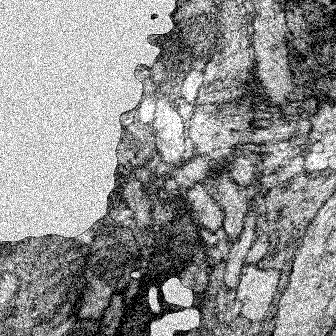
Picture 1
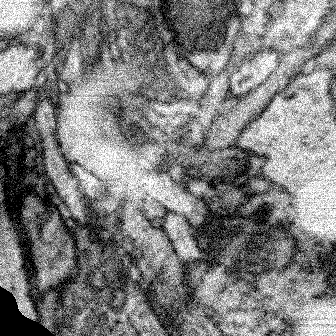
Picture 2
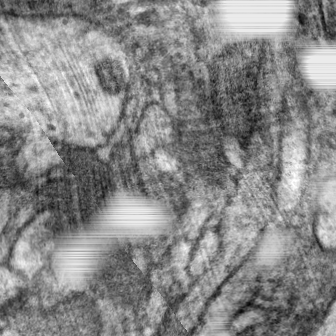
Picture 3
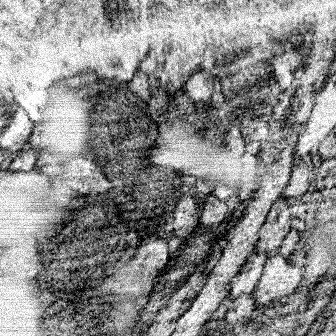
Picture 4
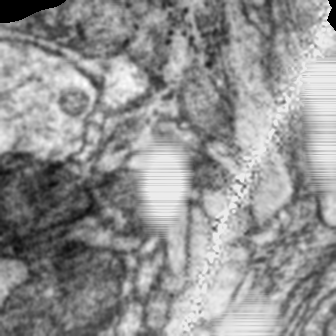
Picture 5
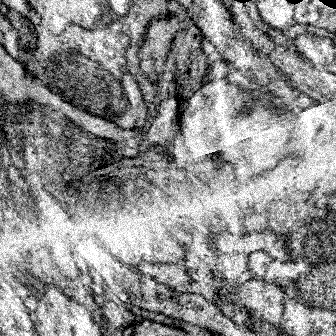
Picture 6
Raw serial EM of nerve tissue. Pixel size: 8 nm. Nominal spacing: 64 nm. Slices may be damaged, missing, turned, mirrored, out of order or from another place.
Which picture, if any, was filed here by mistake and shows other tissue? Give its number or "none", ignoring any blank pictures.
none

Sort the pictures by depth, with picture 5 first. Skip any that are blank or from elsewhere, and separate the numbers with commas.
5, 4, 3, 1, 2, 6

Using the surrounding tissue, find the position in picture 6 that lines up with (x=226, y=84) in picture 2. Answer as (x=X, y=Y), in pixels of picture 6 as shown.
(x=148, y=127)

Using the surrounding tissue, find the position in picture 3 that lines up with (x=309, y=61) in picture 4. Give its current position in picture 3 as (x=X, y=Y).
(x=258, y=157)

